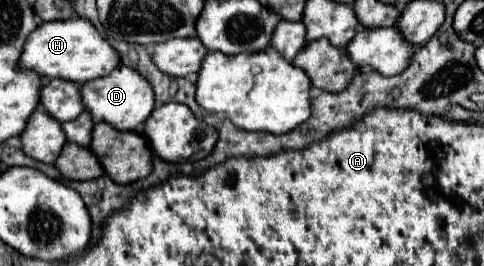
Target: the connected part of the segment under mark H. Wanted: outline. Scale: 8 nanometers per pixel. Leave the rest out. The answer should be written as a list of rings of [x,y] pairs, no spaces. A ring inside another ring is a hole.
[[[86,18],[44,22],[38,26],[26,40],[20,66],[34,70],[38,74],[52,74],[44,78],[62,78],[70,82],[84,84],[88,80],[110,74],[116,66],[120,66],[120,56],[116,50],[100,36],[94,24]]]

